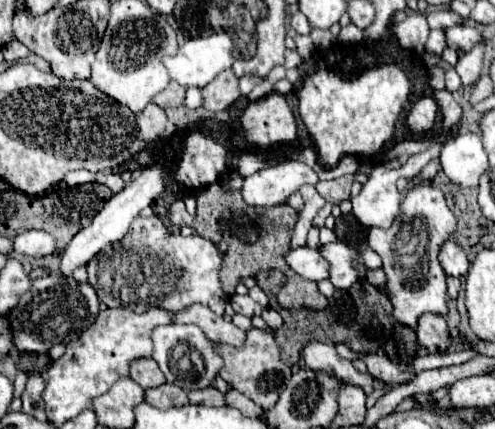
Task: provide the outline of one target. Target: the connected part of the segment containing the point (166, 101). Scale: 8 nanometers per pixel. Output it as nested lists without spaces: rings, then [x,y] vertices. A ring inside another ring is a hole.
[[[170,83],[170,87],[166,91],[162,91],[160,95],[156,95],[152,101],[156,105],[160,105],[162,109],[166,107],[176,107],[182,103],[182,97],[184,97],[184,87],[180,87],[178,83]]]

